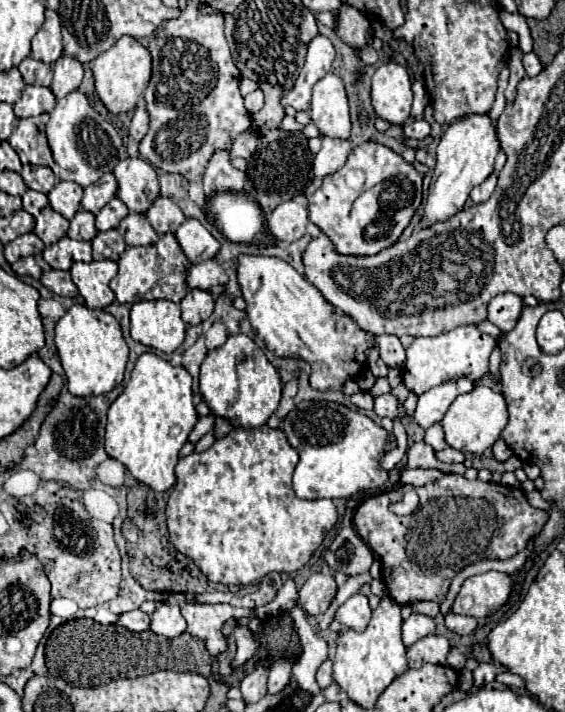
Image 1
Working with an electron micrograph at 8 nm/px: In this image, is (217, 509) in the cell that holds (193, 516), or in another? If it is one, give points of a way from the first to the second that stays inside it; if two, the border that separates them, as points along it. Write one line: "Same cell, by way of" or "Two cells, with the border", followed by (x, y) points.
Same cell, by way of (221, 517)

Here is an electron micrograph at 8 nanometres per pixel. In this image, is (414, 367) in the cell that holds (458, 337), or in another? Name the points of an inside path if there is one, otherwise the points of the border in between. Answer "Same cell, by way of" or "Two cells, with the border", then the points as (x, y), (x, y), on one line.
Same cell, by way of (439, 359)

